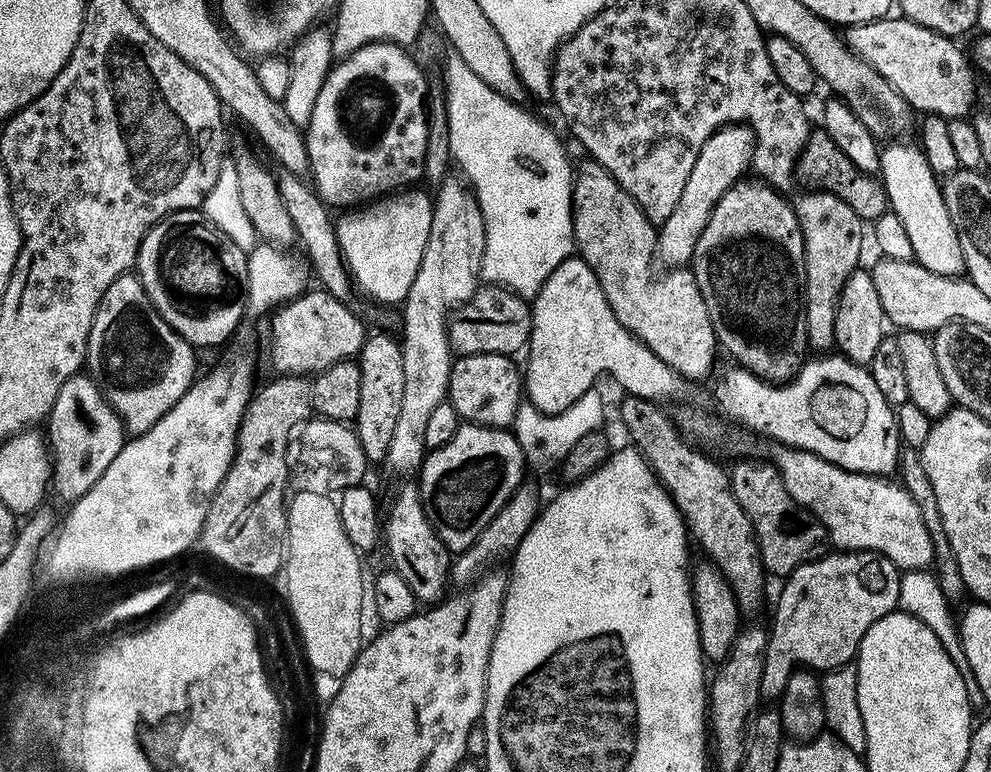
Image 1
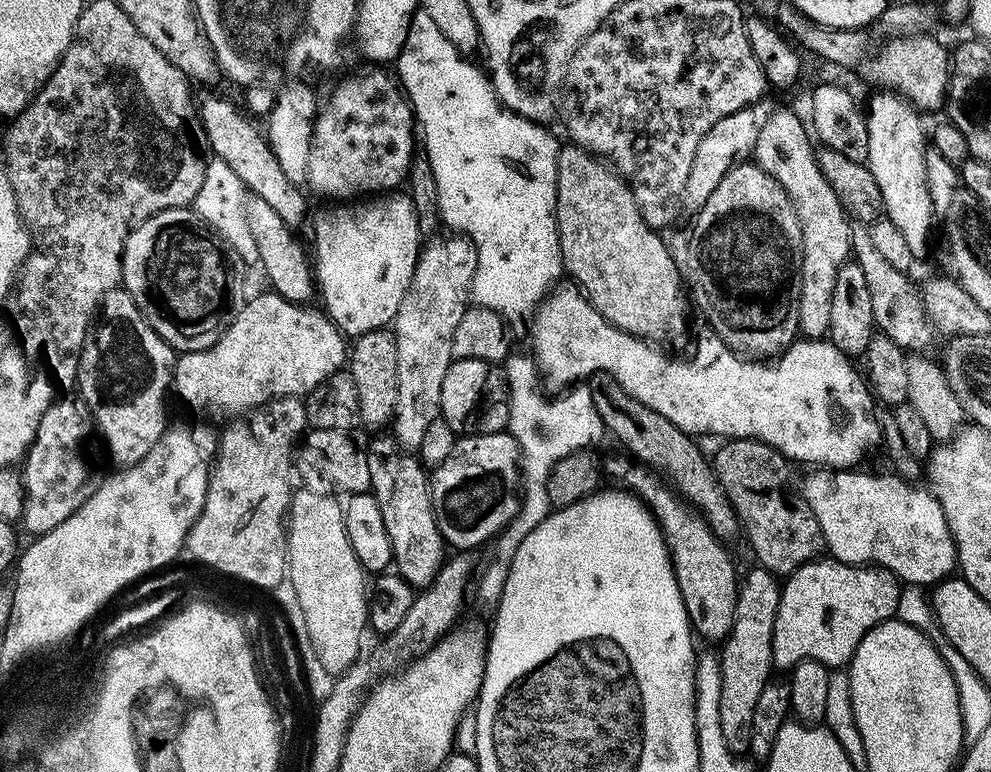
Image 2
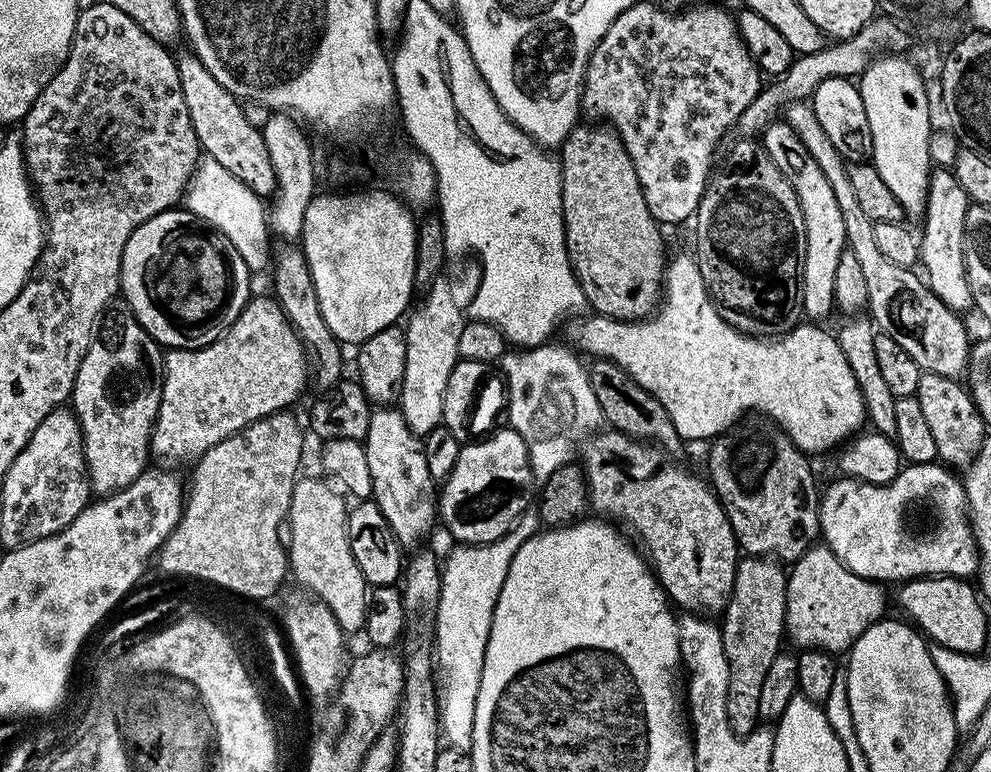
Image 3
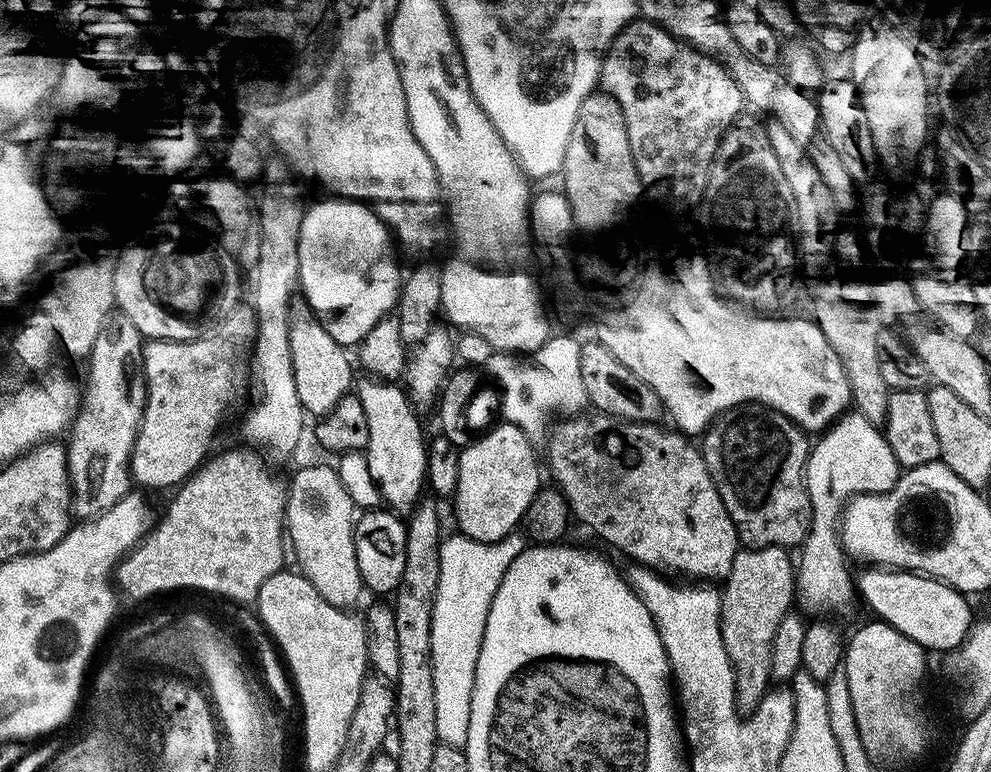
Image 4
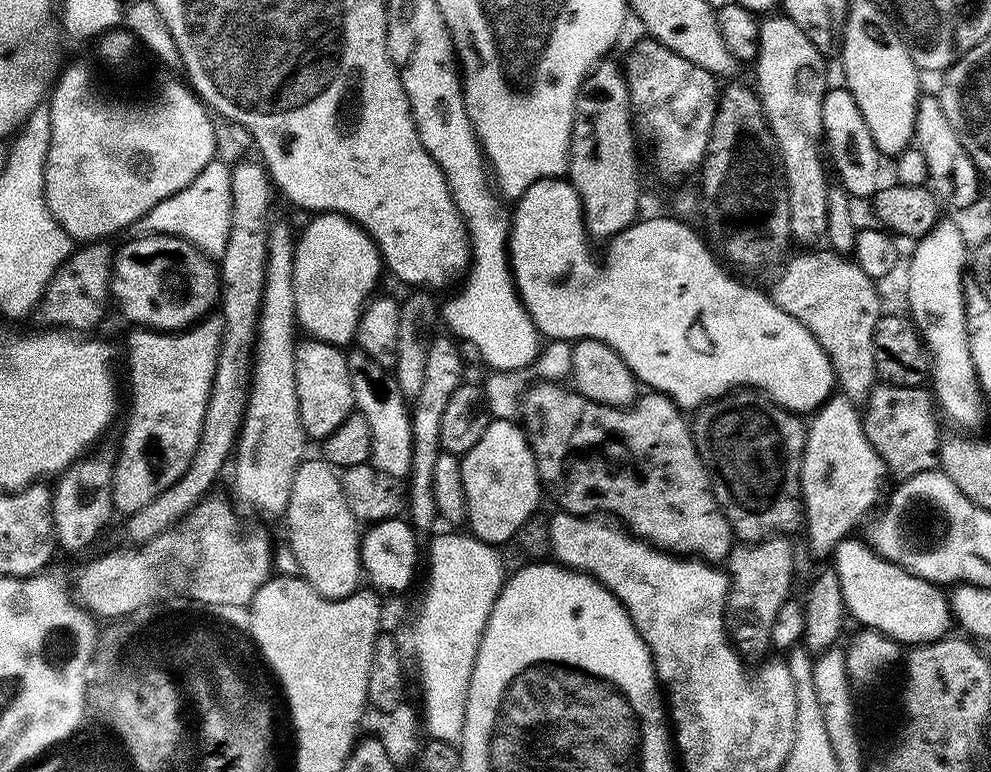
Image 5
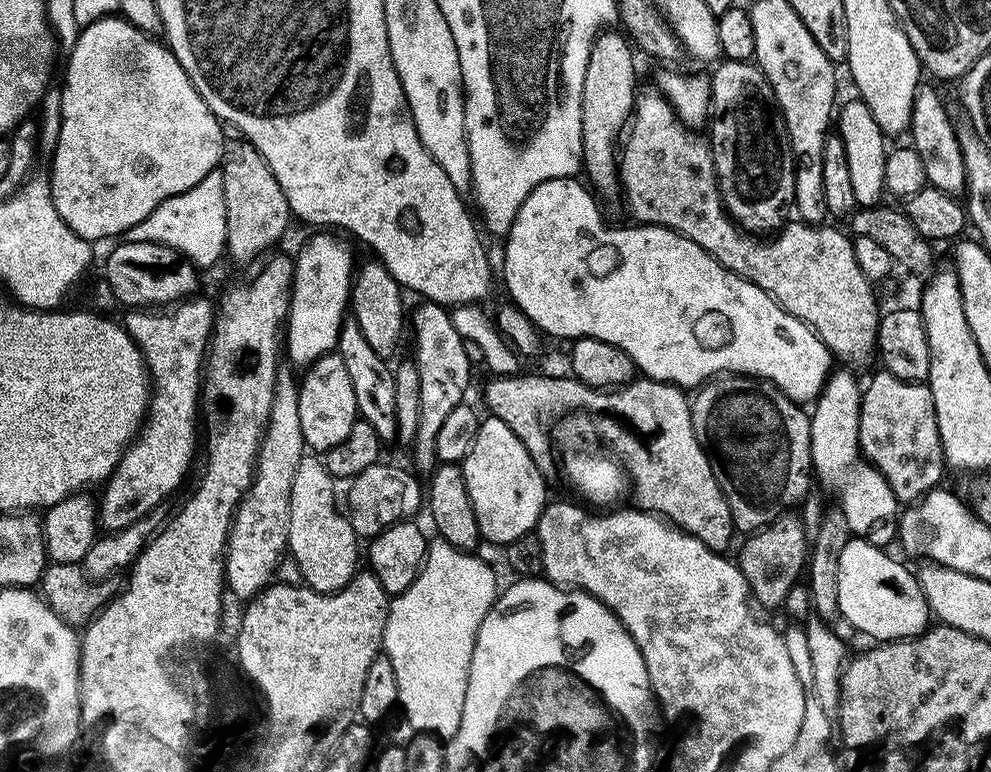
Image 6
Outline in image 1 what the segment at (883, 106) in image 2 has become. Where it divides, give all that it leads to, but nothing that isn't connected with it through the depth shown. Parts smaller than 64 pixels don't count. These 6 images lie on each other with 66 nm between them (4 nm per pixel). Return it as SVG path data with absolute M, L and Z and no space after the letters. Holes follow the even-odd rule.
M892 142L880 153L879 179L888 196L890 211L898 214L902 227L914 246L914 259L926 270L942 276L957 276L964 272L964 255L950 214L946 210L944 193L938 177L924 156L924 149L912 144Z

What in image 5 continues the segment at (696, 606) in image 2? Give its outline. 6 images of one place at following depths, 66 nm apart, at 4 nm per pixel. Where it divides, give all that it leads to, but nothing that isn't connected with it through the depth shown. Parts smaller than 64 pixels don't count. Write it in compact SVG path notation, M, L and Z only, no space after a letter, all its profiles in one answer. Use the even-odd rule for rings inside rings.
M541 379L539 382L536 382L536 385L534 384L523 393L522 412L523 414L525 412L528 417L522 420L522 424L526 429L527 435L530 437L532 453L536 459L536 469L540 475L543 491L547 495L549 492L556 499L555 507L557 509L569 512L575 516L595 517L597 514L603 514L605 517L615 518L632 535L640 537L641 540L647 540L650 544L655 544L657 548L662 548L665 552L687 554L689 557L699 558L705 562L727 561L728 555L734 547L732 527L726 518L726 514L720 509L720 503L716 501L716 496L712 493L712 478L708 475L708 467L704 465L704 459L698 454L696 440L692 436L689 421L687 419L684 421L685 413L670 397L662 392L648 390L629 408L615 408L609 404L594 402L571 387L565 386L563 388L563 383L560 382Z

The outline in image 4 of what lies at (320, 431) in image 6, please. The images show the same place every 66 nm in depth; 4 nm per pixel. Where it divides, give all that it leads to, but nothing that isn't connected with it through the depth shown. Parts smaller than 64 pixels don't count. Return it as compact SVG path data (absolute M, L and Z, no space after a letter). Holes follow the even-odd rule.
M293 295L288 311L290 358L294 366L294 386L309 417L323 418L338 406L343 396L349 395L354 384L352 364L348 361L345 345L334 342L322 326L316 311L305 302L303 295Z

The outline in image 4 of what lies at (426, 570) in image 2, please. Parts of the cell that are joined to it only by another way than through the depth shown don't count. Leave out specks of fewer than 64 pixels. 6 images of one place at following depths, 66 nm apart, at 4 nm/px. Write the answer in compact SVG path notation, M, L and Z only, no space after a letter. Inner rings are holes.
M367 374L361 375L361 377L361 380L359 377L355 381L354 395L358 398L358 402L362 402L362 411L366 413L366 426L370 433L370 438L363 451L366 462L370 466L370 478L374 478L374 482L380 488L383 503L391 511L397 514L411 513L425 495L428 479L428 471L426 470L428 448L426 436L424 438L424 428L420 425L419 418L416 417L418 415L417 409L409 400L407 391L399 383L380 380L377 376Z

